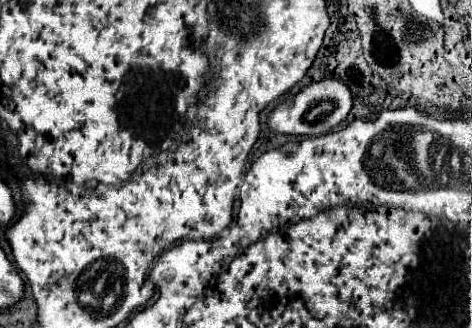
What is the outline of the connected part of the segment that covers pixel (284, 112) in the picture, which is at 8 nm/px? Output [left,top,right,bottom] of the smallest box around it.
[267,79,353,137]

